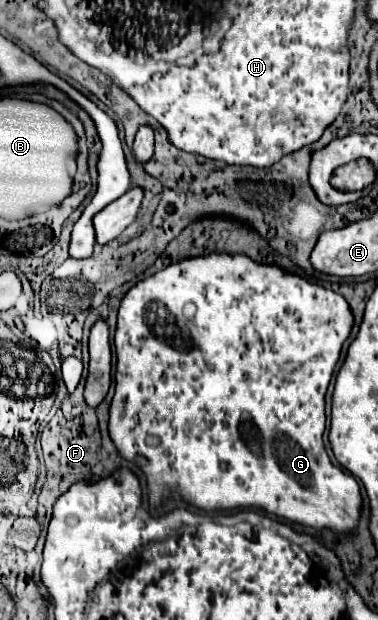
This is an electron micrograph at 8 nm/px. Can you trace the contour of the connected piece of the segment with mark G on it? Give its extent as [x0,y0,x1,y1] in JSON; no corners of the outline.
[109,254,361,534]

